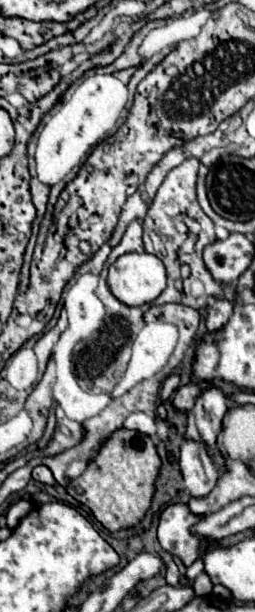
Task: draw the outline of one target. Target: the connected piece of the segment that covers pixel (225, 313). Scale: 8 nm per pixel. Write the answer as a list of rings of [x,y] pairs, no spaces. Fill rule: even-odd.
[[[216,299],[210,303],[208,307],[208,319],[206,319],[206,327],[208,331],[218,331],[220,327],[226,325],[226,321],[232,315],[232,303],[226,299]]]

